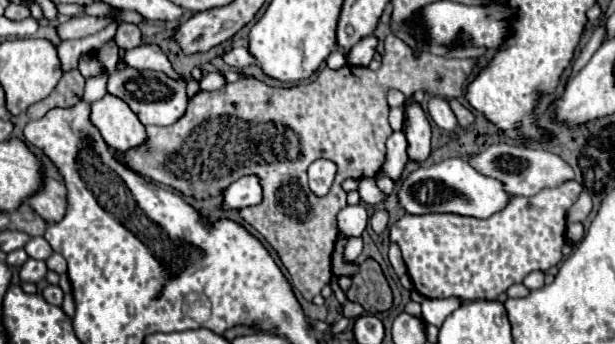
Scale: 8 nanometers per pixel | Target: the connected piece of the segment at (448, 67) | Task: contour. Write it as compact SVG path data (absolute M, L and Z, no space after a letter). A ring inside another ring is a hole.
M389 35L385 39L385 53L381 67L371 71L367 67L345 65L339 71L321 67L313 81L301 81L293 87L269 87L257 79L241 79L227 83L221 91L199 91L189 99L185 115L171 127L149 125L147 127L147 147L135 153L127 153L127 163L133 171L139 171L153 181L173 187L183 195L191 195L195 201L207 199L215 193L215 187L227 187L227 183L237 181L243 175L257 175L263 181L263 201L255 207L247 207L239 215L247 225L251 225L263 239L275 249L283 267L291 275L293 289L301 293L307 303L331 283L331 253L337 239L337 213L347 205L347 193L341 189L345 179L375 177L385 163L385 141L393 133L387 119L387 91L399 87L399 91L419 91L431 87L431 81L449 81L449 99L463 99L465 87L477 75L477 65L485 49L463 49L455 57L439 57L433 53L421 53L419 59L413 57L411 49ZM291 133L295 135L295 149L291 147ZM315 159L329 159L337 165L337 175L331 191L325 197L317 197L307 183L307 167Z

